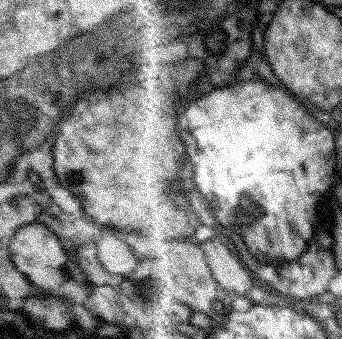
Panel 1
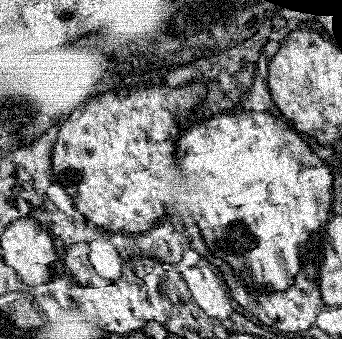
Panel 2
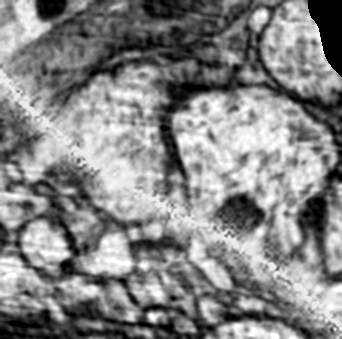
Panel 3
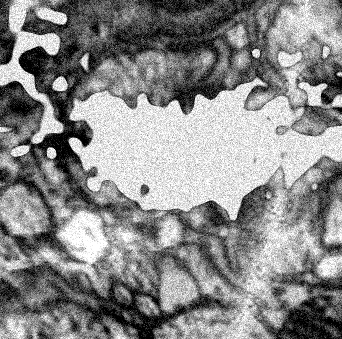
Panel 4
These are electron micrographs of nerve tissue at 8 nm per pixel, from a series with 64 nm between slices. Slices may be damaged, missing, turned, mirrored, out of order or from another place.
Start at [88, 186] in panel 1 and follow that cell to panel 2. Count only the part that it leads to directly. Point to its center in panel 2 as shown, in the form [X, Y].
[116, 156]

